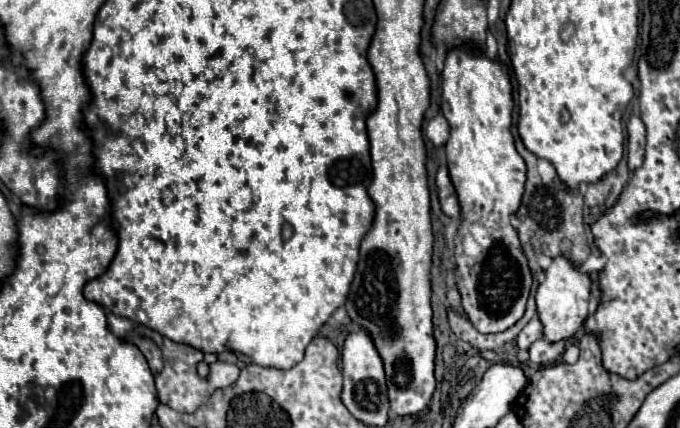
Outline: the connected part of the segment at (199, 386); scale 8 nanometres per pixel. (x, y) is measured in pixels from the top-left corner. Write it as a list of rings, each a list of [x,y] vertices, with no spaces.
[[[136,326],[138,334],[144,338],[150,338],[158,344],[158,348],[162,350],[162,358],[164,358],[164,368],[162,372],[156,376],[156,388],[160,388],[160,402],[178,410],[178,412],[194,412],[198,410],[198,406],[202,406],[202,402],[206,402],[210,398],[210,394],[214,394],[214,390],[218,388],[226,388],[230,384],[236,382],[238,378],[238,366],[236,364],[228,364],[228,362],[214,362],[210,368],[208,378],[200,378],[196,372],[196,364],[204,358],[204,354],[192,346],[186,344],[176,344],[172,340],[168,340],[166,336],[162,336],[156,330],[150,330],[146,326]]]

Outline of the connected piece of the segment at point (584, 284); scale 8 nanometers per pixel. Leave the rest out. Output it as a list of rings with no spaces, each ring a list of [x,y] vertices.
[[[564,256],[552,260],[552,266],[544,272],[544,280],[536,292],[538,316],[544,326],[544,340],[560,342],[570,340],[588,316],[588,296],[590,296],[590,278],[582,274],[574,264],[570,264]]]

